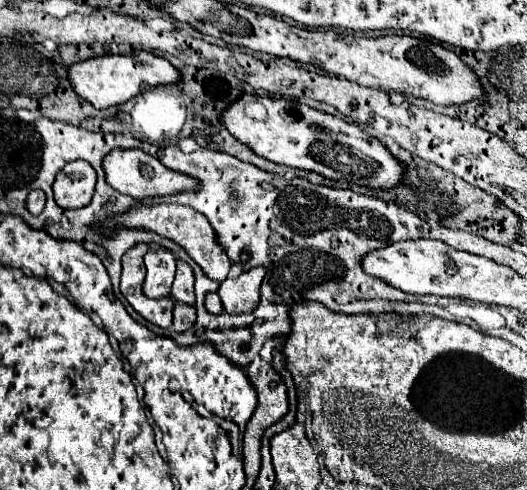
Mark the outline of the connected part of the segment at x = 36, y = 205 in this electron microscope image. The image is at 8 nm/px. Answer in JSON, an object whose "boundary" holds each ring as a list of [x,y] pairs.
{"boundary":[[[34,190],[28,194],[28,200],[26,200],[26,208],[30,214],[38,216],[42,210],[44,210],[44,204],[46,204],[46,196],[42,190]]]}

